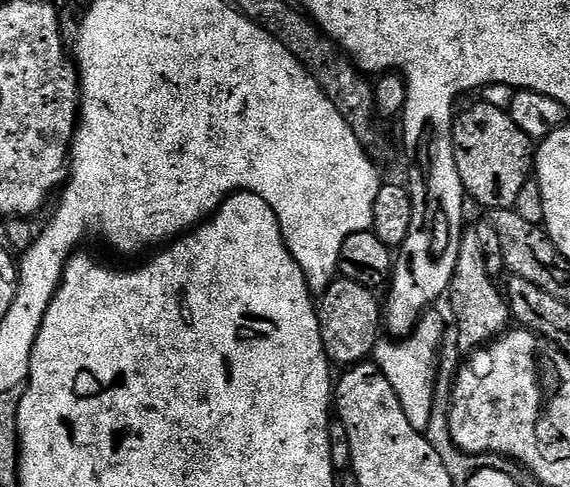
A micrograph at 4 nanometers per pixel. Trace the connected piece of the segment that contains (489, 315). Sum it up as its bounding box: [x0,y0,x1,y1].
[447,231,511,350]

